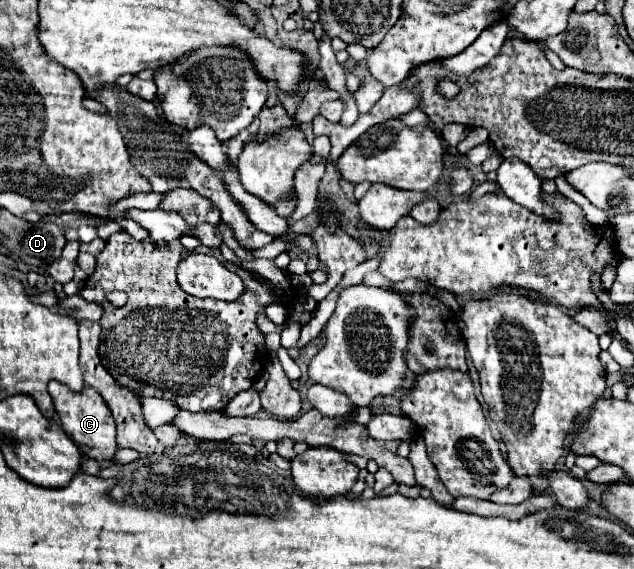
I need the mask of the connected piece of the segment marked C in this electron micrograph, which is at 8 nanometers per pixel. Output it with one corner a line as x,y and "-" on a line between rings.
59,381
49,383
49,395
53,399
55,411
61,417
61,425
65,433
79,445
83,455
93,457
97,461
111,459
115,455
117,443
115,443
115,421
111,417
109,407
103,403
103,397
93,387
83,387
83,391
75,393
67,385

